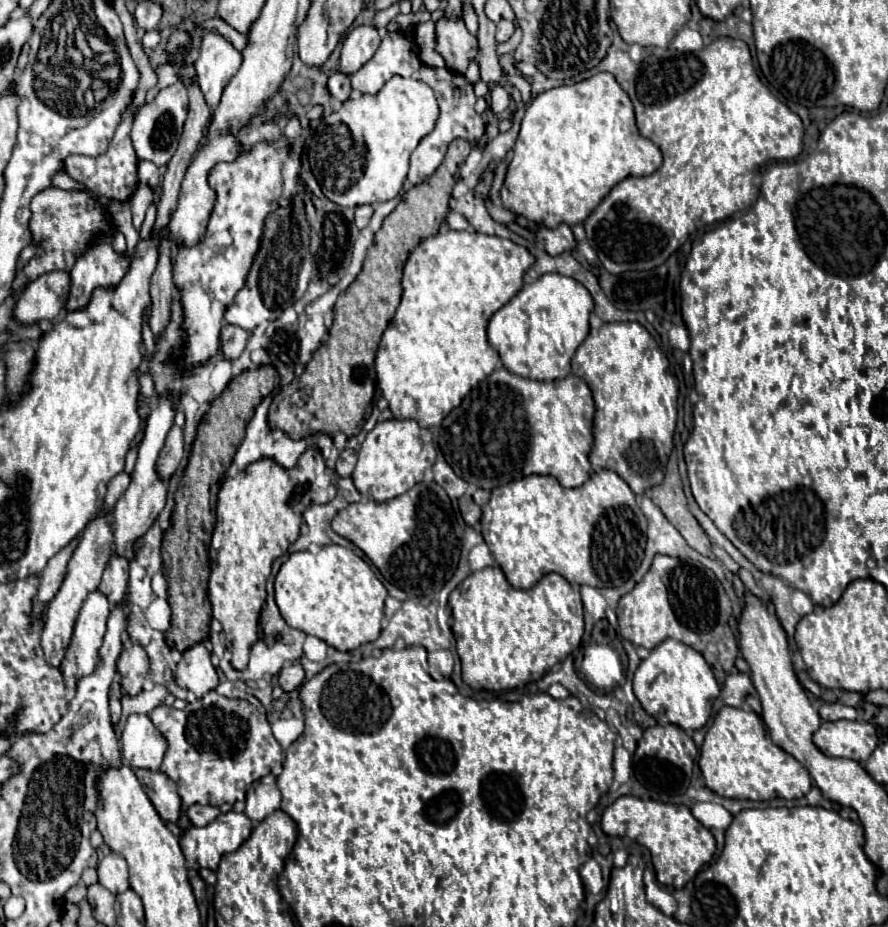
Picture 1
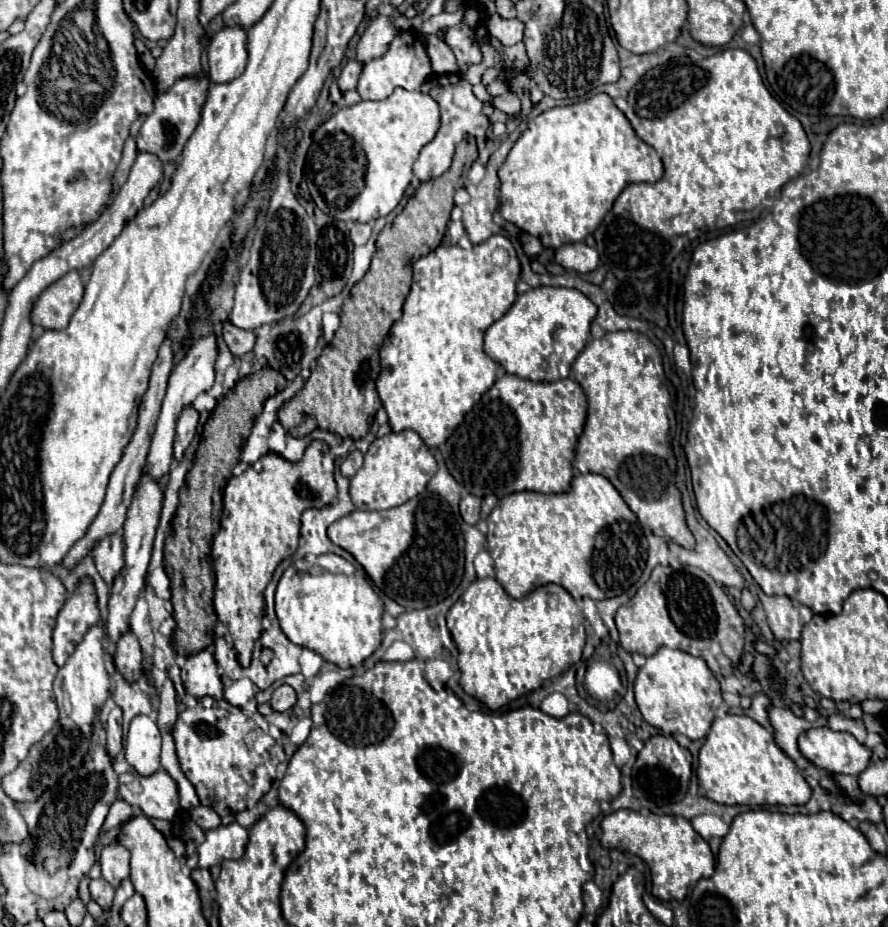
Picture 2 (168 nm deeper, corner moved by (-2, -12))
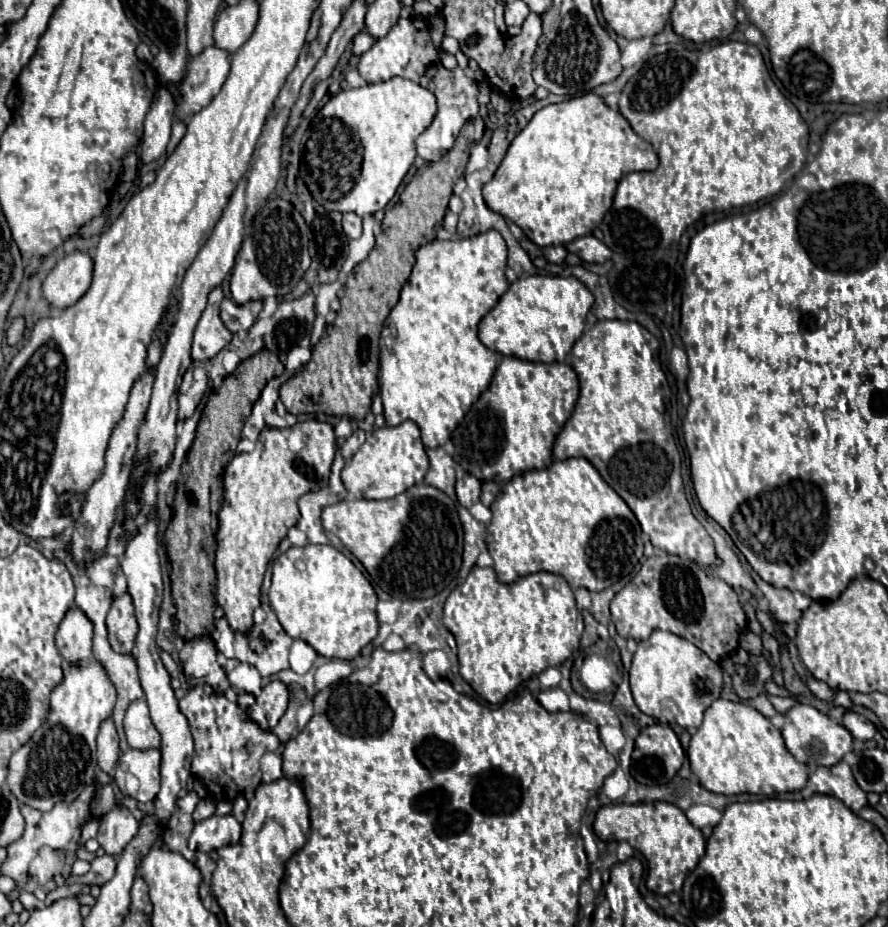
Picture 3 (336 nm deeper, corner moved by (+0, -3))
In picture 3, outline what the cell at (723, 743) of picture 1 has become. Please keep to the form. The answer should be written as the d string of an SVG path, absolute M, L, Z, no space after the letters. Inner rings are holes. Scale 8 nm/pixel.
M718 698L706 712L690 740L688 760L700 784L716 794L780 794L802 790L808 782L808 766L798 762L784 746L780 730L766 716L744 702Z

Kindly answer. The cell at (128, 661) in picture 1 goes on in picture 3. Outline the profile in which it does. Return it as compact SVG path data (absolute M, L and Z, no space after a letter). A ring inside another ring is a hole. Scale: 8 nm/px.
M128 592L112 600L106 624L108 624L112 648L122 654L132 652L138 632L138 622L134 618L134 604Z

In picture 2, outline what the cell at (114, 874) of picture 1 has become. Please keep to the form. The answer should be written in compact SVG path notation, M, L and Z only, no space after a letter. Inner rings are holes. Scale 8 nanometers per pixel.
M110 843L102 849L100 865L102 865L102 877L114 889L118 889L120 883L130 875L130 853L126 847L118 843Z

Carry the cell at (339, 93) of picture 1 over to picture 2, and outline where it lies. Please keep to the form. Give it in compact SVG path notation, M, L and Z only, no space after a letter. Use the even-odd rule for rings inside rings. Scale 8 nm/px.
M354 59L348 61L348 63L342 67L342 73L340 73L340 77L338 77L338 87L340 87L342 93L356 89L360 71L362 71L362 65L360 65L358 61L354 61Z

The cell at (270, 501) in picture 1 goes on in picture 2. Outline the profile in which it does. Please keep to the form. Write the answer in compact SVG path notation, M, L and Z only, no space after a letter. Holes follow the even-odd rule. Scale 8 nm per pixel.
M312 441L300 463L290 463L276 453L260 457L242 475L232 477L223 490L223 511L220 531L213 538L211 557L212 569L216 575L213 605L218 621L228 627L228 633L238 651L238 661L242 667L250 665L252 647L262 633L260 619L264 615L264 589L272 579L274 569L282 559L290 557L298 549L300 537L300 517L310 507L326 507L336 503L336 483L334 483L334 459L330 459L328 445L322 441Z

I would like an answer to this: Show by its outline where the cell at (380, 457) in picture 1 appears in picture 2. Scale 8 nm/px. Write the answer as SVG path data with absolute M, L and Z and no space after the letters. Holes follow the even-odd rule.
M400 431L378 437L364 455L364 465L350 479L352 503L362 511L386 511L398 507L420 495L436 469L438 467L432 451L424 445L416 431Z

